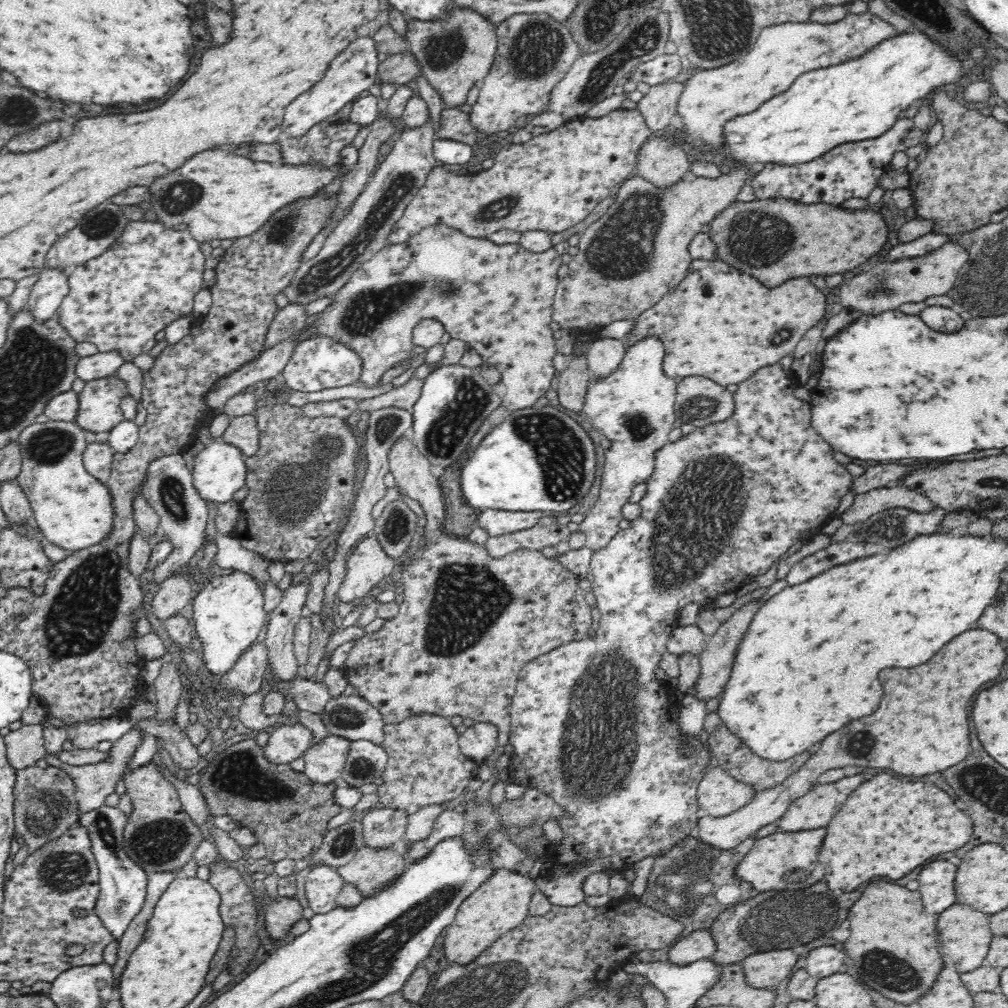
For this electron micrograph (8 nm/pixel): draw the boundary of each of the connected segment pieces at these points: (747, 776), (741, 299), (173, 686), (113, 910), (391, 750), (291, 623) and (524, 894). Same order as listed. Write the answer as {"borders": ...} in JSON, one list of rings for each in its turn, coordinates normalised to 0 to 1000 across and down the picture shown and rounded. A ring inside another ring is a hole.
{"borders":[[[[716,717],[703,728],[701,736],[712,760],[717,762],[724,770],[731,772],[732,775],[746,779],[748,786],[774,779],[779,772],[782,772],[789,764],[798,759],[802,750],[804,750],[804,746],[796,746],[796,748],[790,748],[788,752],[782,752],[780,756],[760,754],[760,752],[750,749],[742,739],[738,738],[736,733],[720,723],[720,720],[717,720]]],[[[688,257],[685,260],[683,272],[665,287],[649,304],[634,312],[629,319],[629,325],[621,331],[623,344],[635,336],[647,333],[657,335],[661,343],[659,355],[659,369],[661,373],[700,373],[716,383],[732,381],[742,377],[752,365],[770,361],[778,353],[786,351],[792,337],[798,333],[800,327],[808,325],[819,310],[819,294],[804,282],[802,276],[788,276],[778,280],[772,286],[760,286],[750,276],[728,268],[716,258]],[[774,327],[784,327],[784,333],[768,341],[768,335]]],[[[164,657],[160,661],[158,670],[154,674],[153,687],[156,690],[155,700],[157,701],[157,715],[173,715],[173,704],[181,688],[181,677],[177,669],[177,659],[175,657]]],[[[100,800],[95,804],[78,808],[77,818],[87,822],[90,844],[98,861],[98,887],[94,906],[101,918],[118,933],[128,921],[132,911],[140,904],[146,888],[146,866],[124,844],[123,822],[127,810],[117,801]]],[[[415,707],[402,712],[395,718],[384,718],[381,734],[377,740],[384,746],[385,756],[374,780],[376,796],[383,802],[402,804],[403,808],[411,808],[419,801],[444,796],[462,784],[466,774],[473,771],[475,759],[464,752],[455,741],[455,727],[448,720],[445,711],[429,707]]],[[[302,575],[302,577],[298,577],[295,581],[288,581],[285,585],[281,586],[282,591],[280,597],[267,609],[263,638],[266,644],[266,668],[271,669],[272,674],[289,676],[290,674],[296,673],[295,663],[297,659],[291,648],[291,633],[293,622],[300,612],[298,606],[304,599],[307,585],[307,575]]],[[[492,862],[478,877],[454,900],[450,915],[440,929],[440,945],[451,956],[464,956],[482,940],[486,940],[494,931],[516,919],[525,909],[524,899],[533,883],[528,869],[518,868],[504,862]]]]}

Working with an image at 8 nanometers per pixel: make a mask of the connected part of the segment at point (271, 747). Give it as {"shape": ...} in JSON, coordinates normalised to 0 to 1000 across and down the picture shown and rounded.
{"shape":[[[299,717],[273,720],[262,740],[264,753],[274,758],[298,752],[310,740],[311,728]]]}

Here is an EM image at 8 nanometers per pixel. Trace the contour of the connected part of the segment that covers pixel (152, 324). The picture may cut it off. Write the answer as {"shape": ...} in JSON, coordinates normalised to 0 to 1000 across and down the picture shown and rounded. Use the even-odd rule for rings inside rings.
{"shape":[[[159,218],[128,219],[108,248],[66,269],[68,291],[58,305],[58,316],[76,340],[90,339],[99,349],[115,347],[124,358],[131,359],[137,351],[149,349],[156,329],[177,314],[190,312],[192,294],[200,288],[203,256],[196,239],[186,228],[173,228]]]}

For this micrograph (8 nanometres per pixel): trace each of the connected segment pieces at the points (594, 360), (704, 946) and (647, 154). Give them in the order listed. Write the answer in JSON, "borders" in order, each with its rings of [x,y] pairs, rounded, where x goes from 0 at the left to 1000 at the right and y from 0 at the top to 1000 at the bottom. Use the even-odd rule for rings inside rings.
{"borders":[[[[589,332],[581,350],[586,373],[594,376],[609,370],[616,361],[621,346],[615,336]]],[[[690,923],[669,936],[664,943],[664,953],[674,958],[683,958],[692,952],[707,951],[711,938],[705,923]]],[[[645,134],[632,151],[631,173],[653,186],[666,186],[675,178],[685,176],[685,160],[676,143],[667,142],[655,135]]]]}

